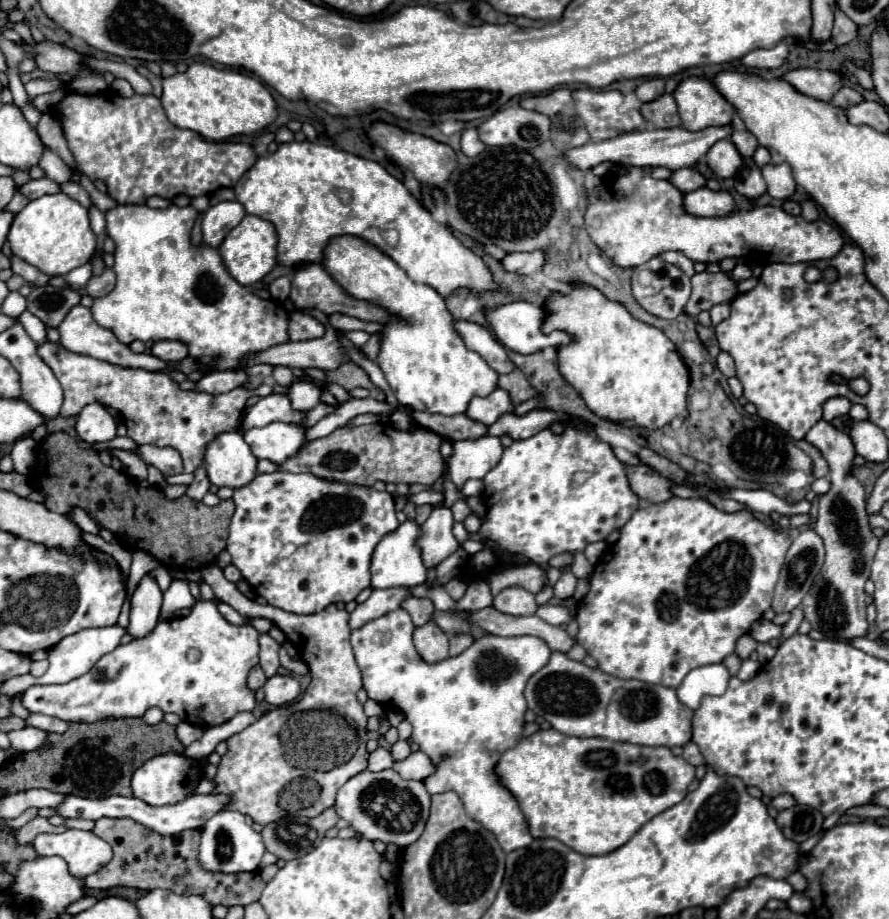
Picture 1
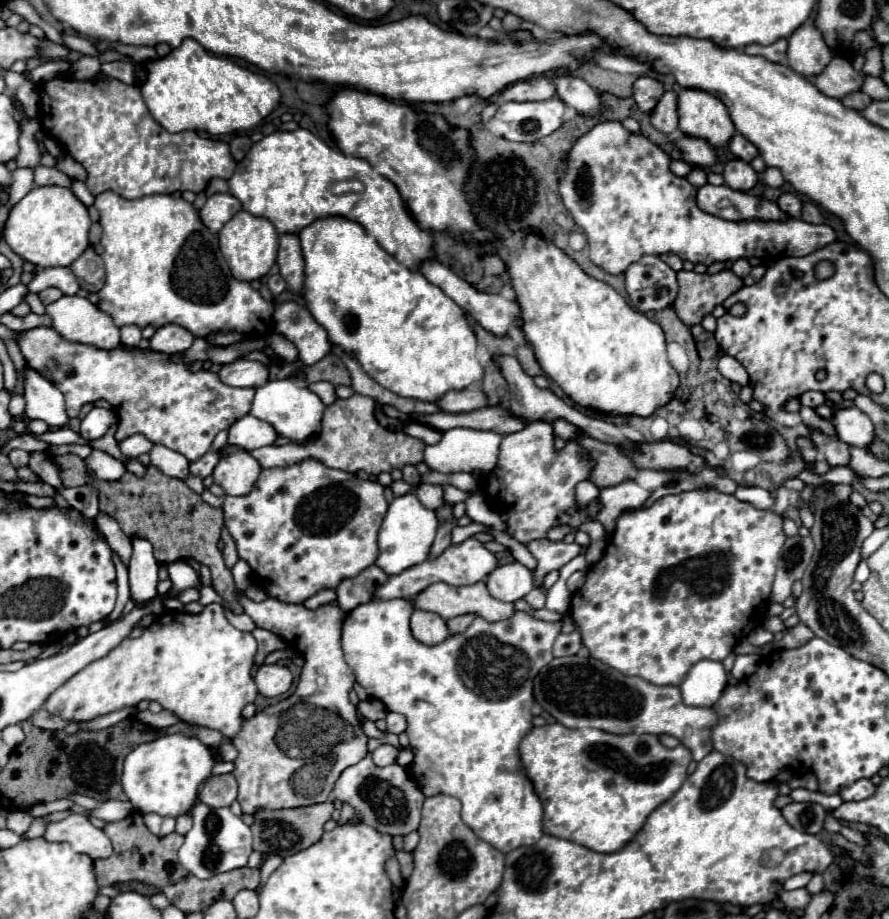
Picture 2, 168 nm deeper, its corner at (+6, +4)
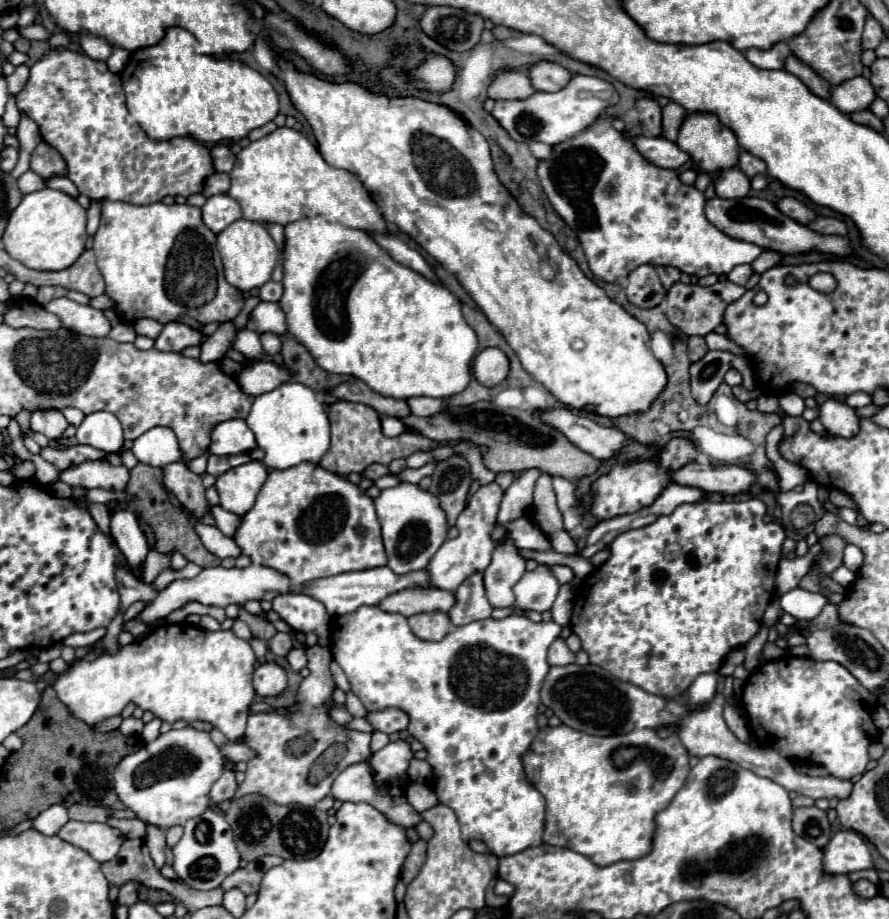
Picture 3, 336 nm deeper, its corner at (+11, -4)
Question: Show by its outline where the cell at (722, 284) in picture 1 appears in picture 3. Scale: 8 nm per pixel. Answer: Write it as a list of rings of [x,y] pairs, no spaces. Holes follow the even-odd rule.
[[[720,279],[716,285],[712,287],[700,287],[700,285],[684,285],[684,283],[674,283],[666,295],[666,317],[668,321],[678,327],[682,333],[686,335],[708,335],[710,331],[714,331],[724,317],[724,311],[730,303],[734,303],[736,299],[740,299],[746,293],[744,287],[728,281],[728,279]]]

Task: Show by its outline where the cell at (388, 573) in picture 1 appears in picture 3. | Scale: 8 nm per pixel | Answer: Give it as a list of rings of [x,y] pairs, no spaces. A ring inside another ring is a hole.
[[[398,483],[396,487],[382,489],[374,499],[374,507],[378,513],[378,521],[382,523],[388,567],[398,575],[424,569],[448,535],[448,519],[444,509],[440,507],[438,497],[414,483]]]

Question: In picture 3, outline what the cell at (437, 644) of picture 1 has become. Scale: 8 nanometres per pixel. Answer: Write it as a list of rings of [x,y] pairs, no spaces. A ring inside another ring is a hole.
[[[434,611],[434,613],[418,613],[408,617],[408,623],[416,637],[424,641],[440,641],[444,635],[452,631],[452,623],[448,613]]]

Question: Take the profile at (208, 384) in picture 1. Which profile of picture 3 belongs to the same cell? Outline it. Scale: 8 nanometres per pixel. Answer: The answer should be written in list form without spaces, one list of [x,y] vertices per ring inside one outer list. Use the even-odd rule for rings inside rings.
[[[252,361],[238,375],[238,383],[240,383],[242,391],[248,395],[254,395],[254,397],[268,393],[290,379],[292,379],[290,369],[286,369],[274,361]]]

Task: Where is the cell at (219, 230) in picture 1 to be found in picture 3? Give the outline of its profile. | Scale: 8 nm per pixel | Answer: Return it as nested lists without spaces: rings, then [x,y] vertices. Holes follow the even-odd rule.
[[[228,195],[208,197],[206,205],[202,207],[204,225],[206,225],[208,229],[212,229],[214,233],[224,231],[230,223],[238,221],[240,217],[242,217],[240,205],[238,205],[232,197],[228,197]]]

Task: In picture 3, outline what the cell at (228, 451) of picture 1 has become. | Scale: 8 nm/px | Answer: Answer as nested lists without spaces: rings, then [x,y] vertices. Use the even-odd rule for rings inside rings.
[[[250,461],[222,473],[216,481],[220,505],[236,515],[246,515],[268,477],[268,467],[262,461]]]

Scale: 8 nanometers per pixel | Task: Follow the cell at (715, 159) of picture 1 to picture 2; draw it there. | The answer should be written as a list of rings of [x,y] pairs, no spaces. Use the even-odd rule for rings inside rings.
[[[683,137],[677,141],[677,147],[683,153],[683,161],[695,167],[711,167],[717,163],[717,149],[699,137]]]

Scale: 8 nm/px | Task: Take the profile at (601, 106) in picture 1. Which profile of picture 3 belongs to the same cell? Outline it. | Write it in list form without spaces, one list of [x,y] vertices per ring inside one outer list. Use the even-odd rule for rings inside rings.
[[[538,61],[528,65],[528,77],[536,91],[558,91],[570,81],[570,73],[550,61]]]

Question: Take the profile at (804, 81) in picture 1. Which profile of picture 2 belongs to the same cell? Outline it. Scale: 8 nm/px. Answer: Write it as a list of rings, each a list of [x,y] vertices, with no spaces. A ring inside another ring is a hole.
[[[833,57],[831,63],[821,73],[811,77],[811,81],[823,95],[841,99],[849,91],[859,91],[861,83],[863,83],[863,77],[861,77],[861,73],[857,73],[851,67],[849,59]]]

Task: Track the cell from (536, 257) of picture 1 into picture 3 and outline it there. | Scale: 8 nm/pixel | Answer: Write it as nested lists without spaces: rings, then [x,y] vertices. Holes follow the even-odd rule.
[[[320,215],[288,223],[284,227],[284,237],[286,237],[284,247],[282,247],[282,267],[284,267],[282,287],[284,287],[284,295],[280,299],[280,307],[286,313],[288,333],[312,353],[312,357],[316,359],[316,363],[324,371],[358,377],[364,383],[368,383],[368,387],[372,387],[376,393],[386,395],[386,397],[394,397],[394,399],[410,399],[410,397],[416,397],[416,395],[442,397],[444,399],[444,397],[456,395],[456,393],[460,393],[468,387],[468,383],[470,383],[470,363],[476,355],[478,339],[476,339],[474,329],[464,321],[462,311],[460,311],[460,301],[444,285],[434,283],[434,281],[426,279],[424,275],[412,271],[410,267],[396,263],[368,233],[358,231],[358,229],[346,229],[340,223],[330,223]]]

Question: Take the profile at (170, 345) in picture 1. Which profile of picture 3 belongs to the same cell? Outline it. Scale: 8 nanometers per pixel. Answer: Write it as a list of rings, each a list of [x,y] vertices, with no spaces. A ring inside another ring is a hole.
[[[170,321],[164,325],[154,347],[158,351],[176,351],[178,353],[190,345],[198,345],[200,341],[202,341],[202,333],[198,329],[192,329],[184,323]]]

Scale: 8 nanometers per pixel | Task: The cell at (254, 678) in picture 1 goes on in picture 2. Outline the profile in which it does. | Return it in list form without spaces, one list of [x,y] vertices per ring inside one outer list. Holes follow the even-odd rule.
[[[255,629],[255,631],[253,631],[253,637],[255,637],[257,643],[259,643],[259,649],[257,649],[257,655],[255,655],[255,665],[257,665],[257,667],[263,665],[265,657],[267,657],[271,651],[277,651],[277,649],[287,647],[285,641],[283,641],[279,635],[273,635],[273,633],[267,631],[267,629]]]

